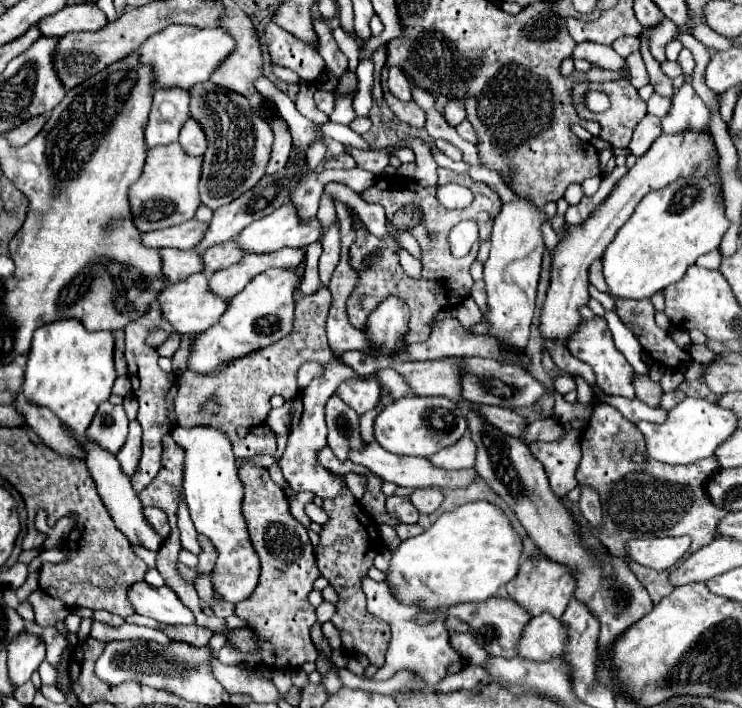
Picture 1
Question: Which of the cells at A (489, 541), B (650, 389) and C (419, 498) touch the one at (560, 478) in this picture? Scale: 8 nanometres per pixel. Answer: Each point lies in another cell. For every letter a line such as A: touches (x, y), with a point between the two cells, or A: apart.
A: apart
B: apart
C: apart

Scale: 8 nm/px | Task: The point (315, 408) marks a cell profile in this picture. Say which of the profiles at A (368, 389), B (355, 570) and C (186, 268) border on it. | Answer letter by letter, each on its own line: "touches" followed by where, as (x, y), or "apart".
A: touches (340, 382)
B: touches (335, 497)
C: apart

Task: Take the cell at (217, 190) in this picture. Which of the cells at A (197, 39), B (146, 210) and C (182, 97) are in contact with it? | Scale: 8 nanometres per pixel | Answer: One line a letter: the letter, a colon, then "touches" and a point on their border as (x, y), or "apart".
A: touches (200, 82)
B: touches (199, 181)
C: touches (190, 102)

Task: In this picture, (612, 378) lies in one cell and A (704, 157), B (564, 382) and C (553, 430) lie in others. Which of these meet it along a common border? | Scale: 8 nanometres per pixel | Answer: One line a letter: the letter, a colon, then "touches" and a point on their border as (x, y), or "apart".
A: touches (573, 332)
B: apart
C: apart

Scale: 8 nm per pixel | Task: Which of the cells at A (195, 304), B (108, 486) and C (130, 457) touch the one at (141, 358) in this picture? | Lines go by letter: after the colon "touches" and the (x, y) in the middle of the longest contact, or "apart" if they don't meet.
A: touches (164, 317)
B: touches (132, 485)
C: touches (140, 445)

